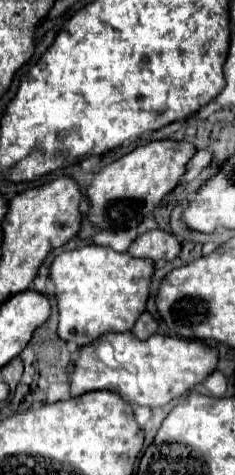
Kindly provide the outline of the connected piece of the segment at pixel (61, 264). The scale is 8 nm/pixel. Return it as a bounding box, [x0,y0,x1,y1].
[49,244,151,346]

